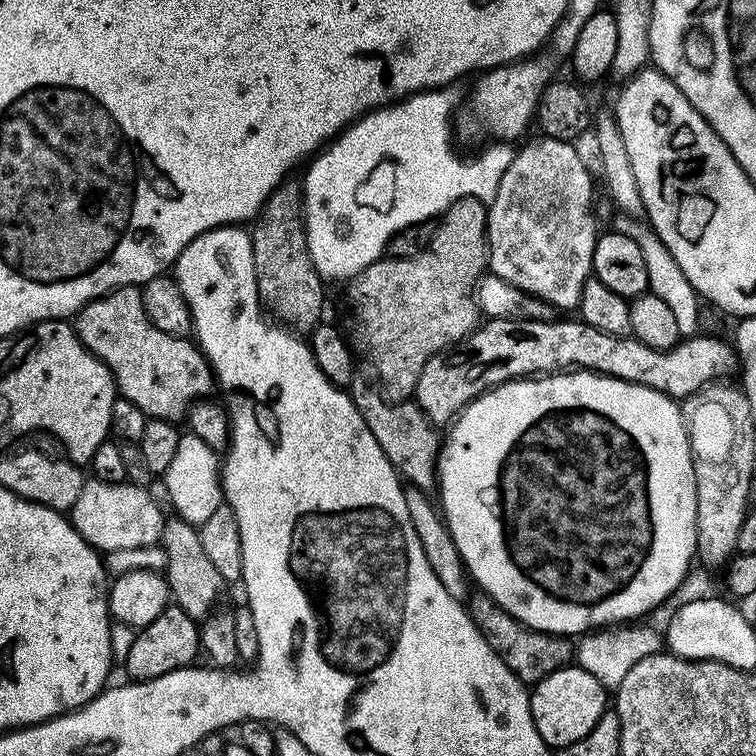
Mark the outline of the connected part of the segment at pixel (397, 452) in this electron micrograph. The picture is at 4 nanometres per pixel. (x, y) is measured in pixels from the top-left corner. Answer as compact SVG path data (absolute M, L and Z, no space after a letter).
M360 398L356 400L356 408L362 414L364 424L378 442L378 446L382 446L382 454L386 454L386 458L394 462L397 473L411 487L421 490L435 489L438 484L436 479L437 429L426 413L420 409L419 404L415 402L388 403L392 404L383 404L380 400L362 400Z

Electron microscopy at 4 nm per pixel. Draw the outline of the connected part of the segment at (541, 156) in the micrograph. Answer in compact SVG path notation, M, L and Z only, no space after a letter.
M541 135L525 148L515 149L498 190L492 195L488 210L487 271L516 287L537 301L545 300L556 308L579 309L582 286L592 276L592 259L598 235L596 216L592 213L592 176L580 157L575 143Z

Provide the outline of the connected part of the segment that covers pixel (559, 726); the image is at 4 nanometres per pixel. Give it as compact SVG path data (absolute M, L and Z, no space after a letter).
M579 666L562 667L557 672L535 681L530 699L534 726L538 734L553 750L577 741L578 738L584 738L606 715L604 695L606 689L600 684L598 678Z

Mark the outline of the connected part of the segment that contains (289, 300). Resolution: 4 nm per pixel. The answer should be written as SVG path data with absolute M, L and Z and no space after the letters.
M285 182L273 190L251 225L250 235L256 267L256 289L260 291L261 301L265 305L273 304L277 314L285 320L285 325L293 324L288 325L293 329L315 328L322 320L320 303L324 300L326 284L316 273L310 258L310 246L306 242L304 229L304 198L299 183Z

